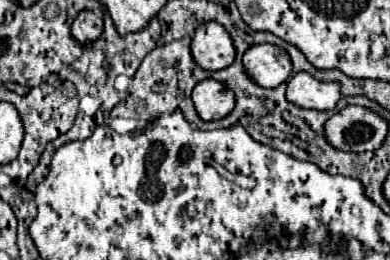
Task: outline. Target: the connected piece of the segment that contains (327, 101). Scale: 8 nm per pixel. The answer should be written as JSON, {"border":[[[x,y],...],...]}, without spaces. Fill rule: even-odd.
{"border":[[[295,72],[287,82],[287,100],[311,110],[333,110],[341,98],[339,82],[321,82],[307,72]]]}

